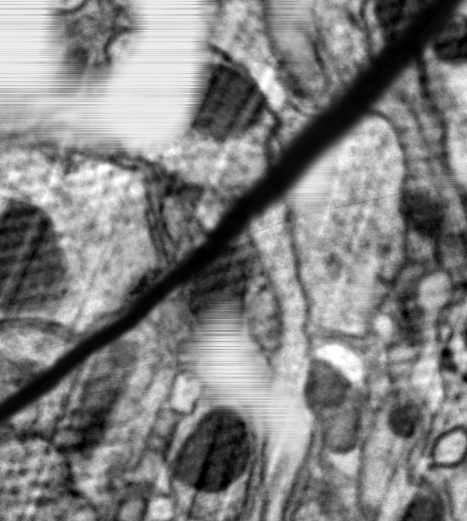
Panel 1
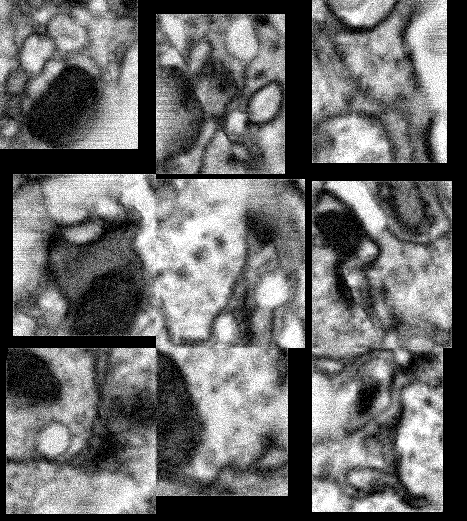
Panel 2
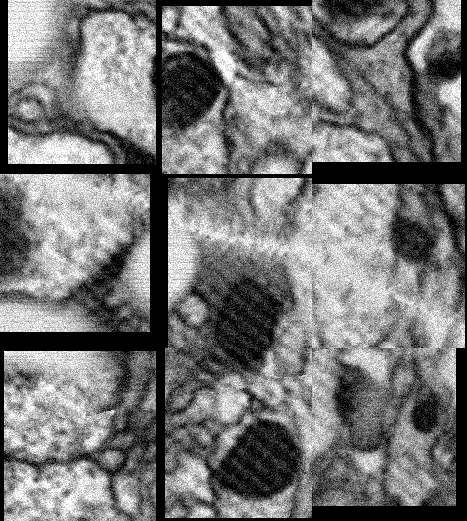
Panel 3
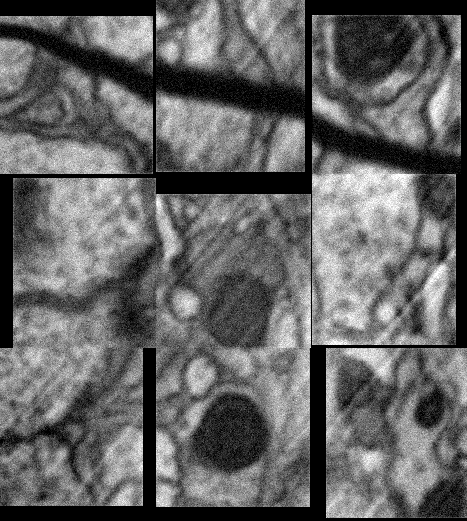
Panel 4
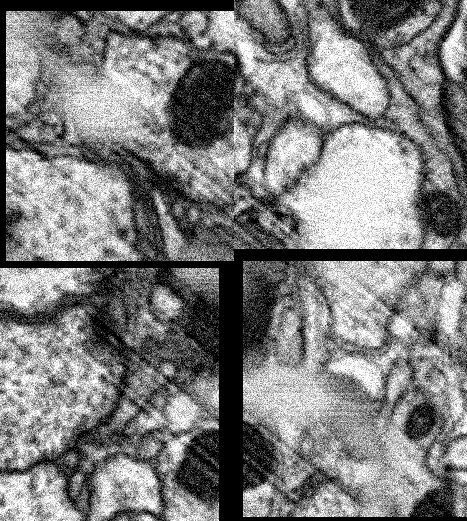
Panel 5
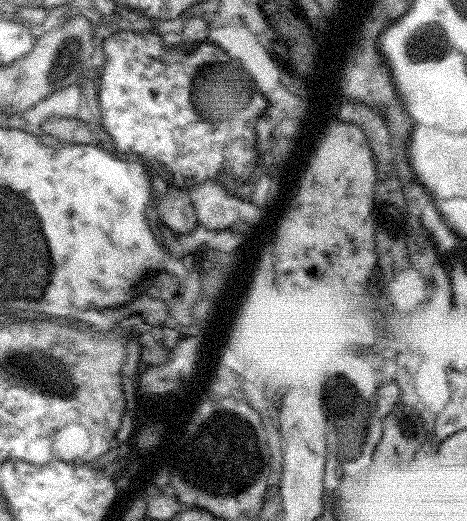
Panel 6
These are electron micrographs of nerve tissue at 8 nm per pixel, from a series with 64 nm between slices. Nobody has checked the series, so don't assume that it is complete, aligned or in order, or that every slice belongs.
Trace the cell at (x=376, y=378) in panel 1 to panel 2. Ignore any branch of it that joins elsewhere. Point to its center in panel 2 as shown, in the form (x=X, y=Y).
(x=199, y=56)

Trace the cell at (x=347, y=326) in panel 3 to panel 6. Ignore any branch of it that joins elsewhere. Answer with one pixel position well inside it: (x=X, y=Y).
(x=327, y=233)

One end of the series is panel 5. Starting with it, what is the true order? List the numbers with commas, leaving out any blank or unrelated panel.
5, 4, 3, 1, 6, 2

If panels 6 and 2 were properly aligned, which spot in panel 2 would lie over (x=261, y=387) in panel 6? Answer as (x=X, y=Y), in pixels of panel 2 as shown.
(x=105, y=43)

